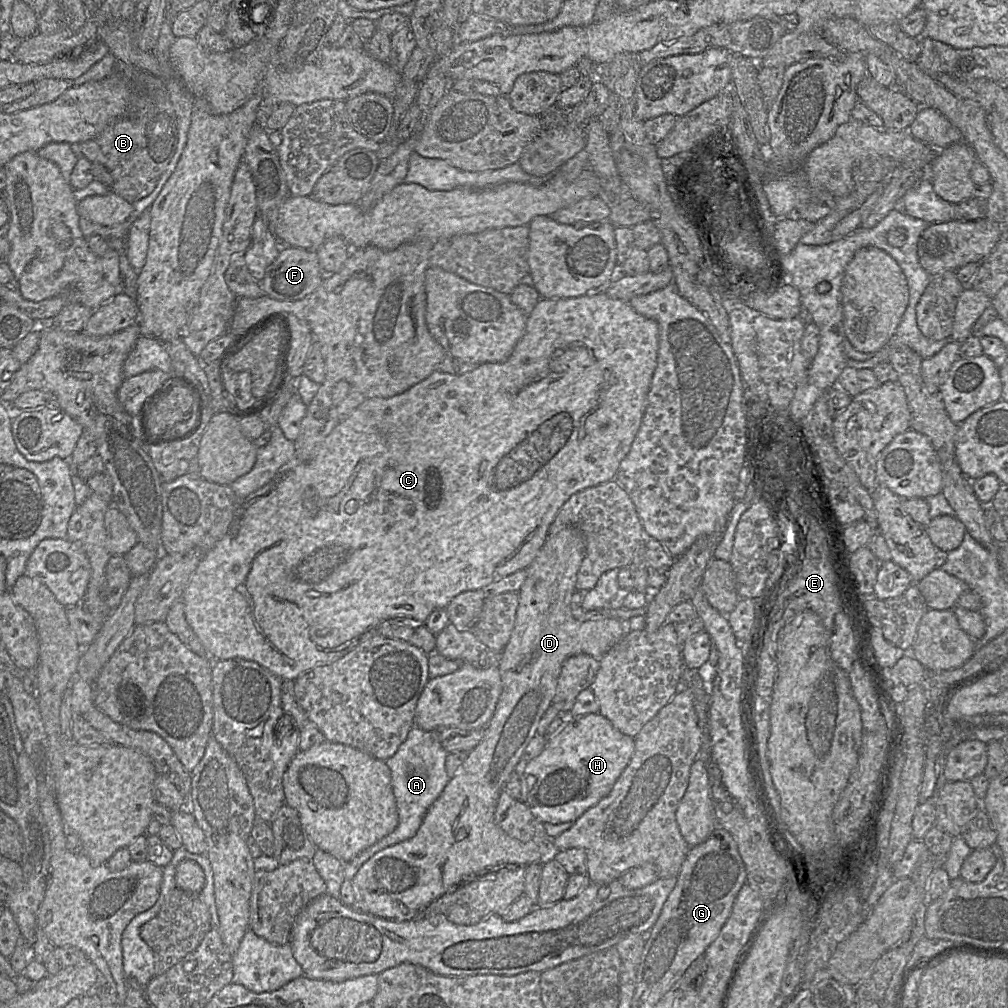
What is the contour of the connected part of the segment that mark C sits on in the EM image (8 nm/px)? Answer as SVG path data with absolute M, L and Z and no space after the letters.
M593 291L573 298L541 298L533 311L527 315L524 334L506 361L475 365L473 370L462 375L436 370L428 378L401 394L391 398L366 399L348 417L338 423L325 438L321 448L312 460L301 462L297 458L293 458L278 470L270 482L241 500L234 512L227 533L200 560L180 601L184 605L185 619L204 646L208 657L212 660L244 659L253 661L281 680L295 681L300 675L312 668L332 663L351 652L366 640L368 635L378 633L377 628L383 621L406 619L415 624L424 624L434 610L446 608L450 601L461 592L482 589L496 579L501 579L518 570L527 568L545 543L549 527L565 501L571 495L588 487L615 479L620 462L629 452L642 422L652 376L657 366L658 346L659 326L657 322L636 312L629 302L612 298L604 291Z

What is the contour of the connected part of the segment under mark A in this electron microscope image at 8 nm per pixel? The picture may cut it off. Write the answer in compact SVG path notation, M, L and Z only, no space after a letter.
M414 725L396 753L384 761L391 771L393 794L398 811L398 825L392 833L343 864L346 880L352 881L362 865L378 852L414 837L428 809L449 783L450 779L445 769L447 754L440 743L439 731L424 731Z

